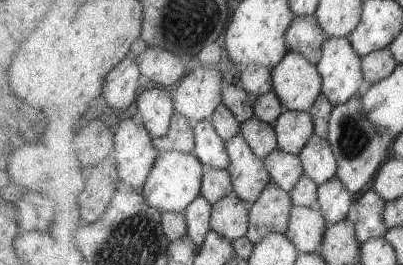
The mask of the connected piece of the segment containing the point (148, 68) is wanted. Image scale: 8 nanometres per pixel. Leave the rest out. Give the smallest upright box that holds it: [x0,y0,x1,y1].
[138,46,187,89]

